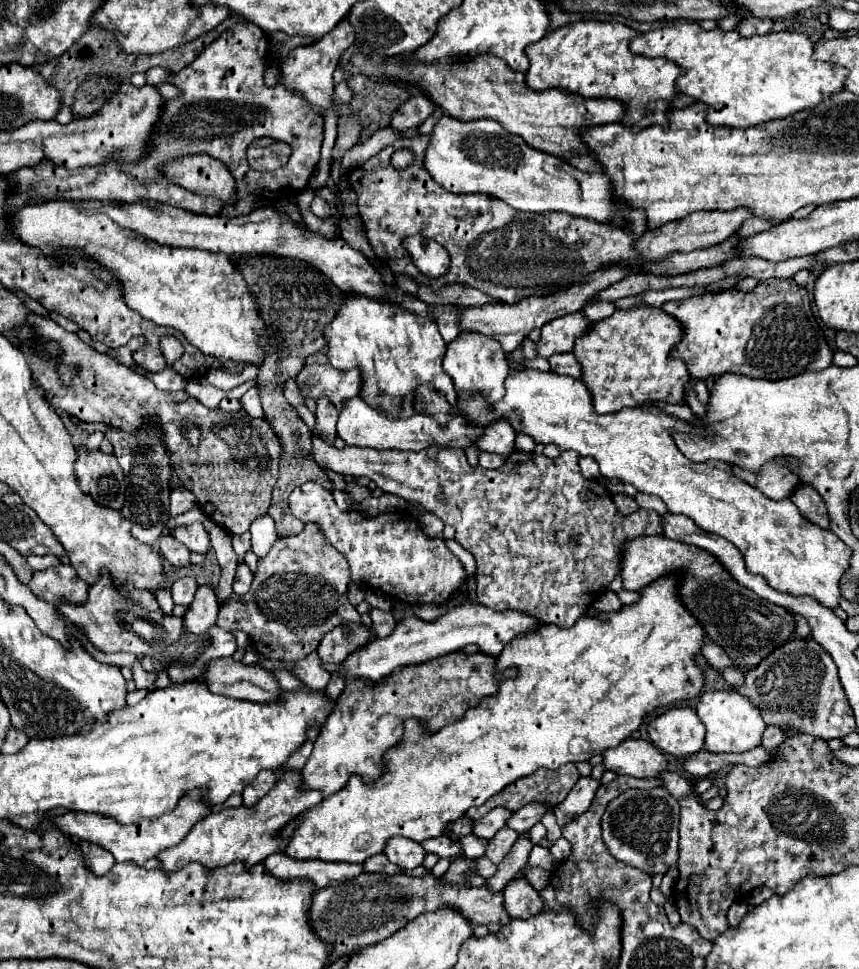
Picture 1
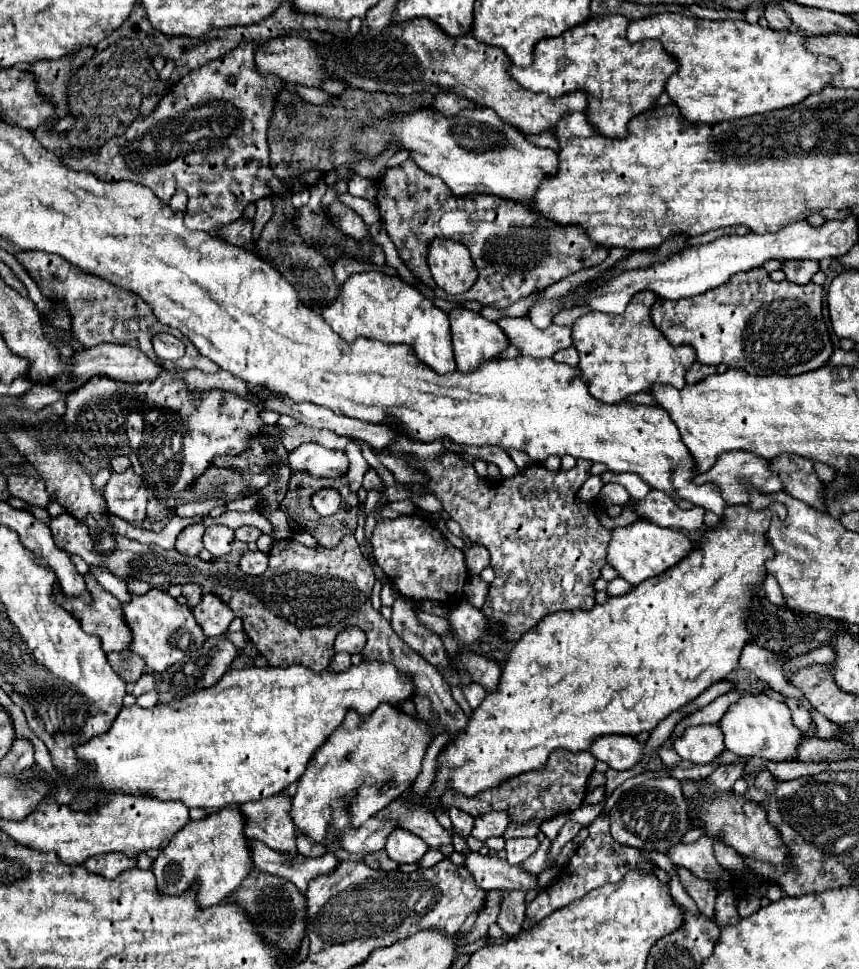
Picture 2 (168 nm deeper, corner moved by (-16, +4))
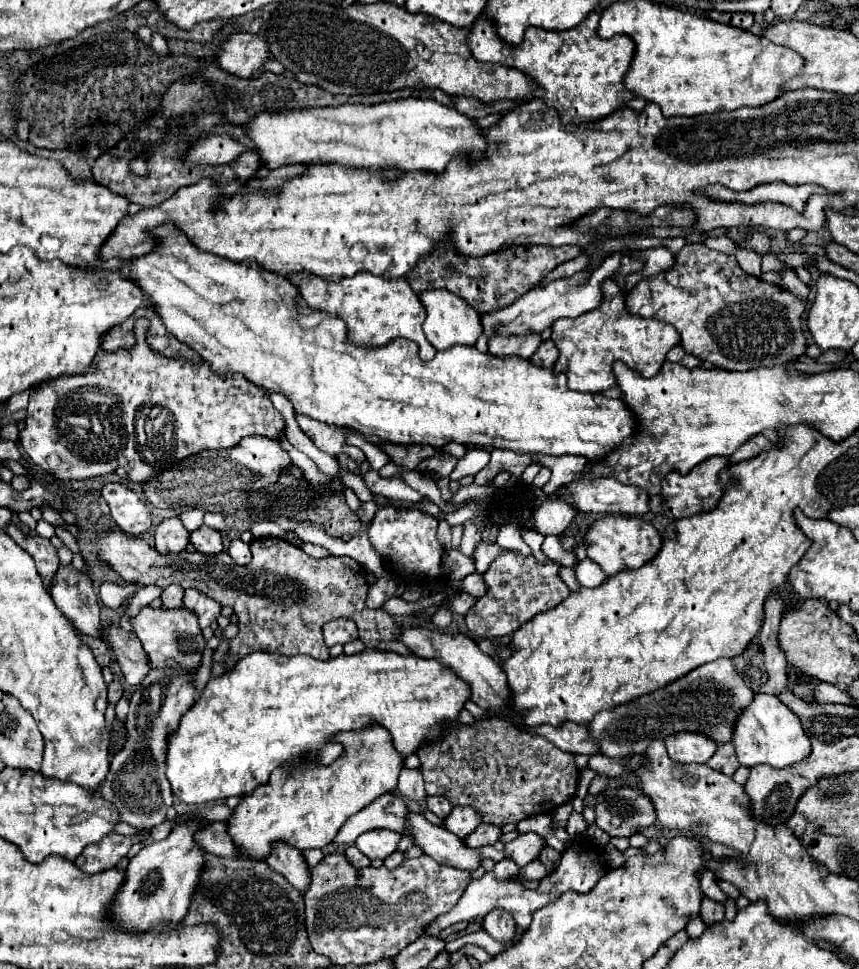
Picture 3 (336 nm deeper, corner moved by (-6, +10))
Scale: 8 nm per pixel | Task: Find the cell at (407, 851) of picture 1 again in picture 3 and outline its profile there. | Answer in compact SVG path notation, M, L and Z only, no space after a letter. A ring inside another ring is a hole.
M368 830L368 832L360 834L354 844L370 860L374 860L374 858L384 860L388 854L392 854L396 850L400 838L402 836L398 832L390 832L390 830Z

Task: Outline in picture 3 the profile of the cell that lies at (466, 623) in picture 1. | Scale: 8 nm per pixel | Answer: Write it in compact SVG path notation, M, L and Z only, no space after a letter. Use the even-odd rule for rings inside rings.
M456 549L444 553L441 567L445 576L450 580L461 581L466 576L476 572L473 560Z

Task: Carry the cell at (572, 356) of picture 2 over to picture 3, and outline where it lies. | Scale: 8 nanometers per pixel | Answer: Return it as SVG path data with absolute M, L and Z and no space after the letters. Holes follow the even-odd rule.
M546 340L546 342L542 342L540 348L530 356L530 362L532 362L534 366L552 368L556 358L558 358L558 352L556 352L556 348L554 348L554 342L552 342L552 340Z

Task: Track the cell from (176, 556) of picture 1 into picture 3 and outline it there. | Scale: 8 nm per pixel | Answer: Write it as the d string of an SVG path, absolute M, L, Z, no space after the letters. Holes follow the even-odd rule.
M166 518L156 526L154 532L154 546L158 552L168 554L168 552L182 552L188 546L190 534L182 526L180 518Z

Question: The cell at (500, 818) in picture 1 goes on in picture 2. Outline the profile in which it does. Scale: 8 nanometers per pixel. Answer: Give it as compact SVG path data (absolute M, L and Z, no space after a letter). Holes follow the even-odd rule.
M488 812L488 814L480 814L480 816L476 816L472 836L484 842L484 840L488 840L492 836L502 836L506 832L508 824L510 824L508 812Z

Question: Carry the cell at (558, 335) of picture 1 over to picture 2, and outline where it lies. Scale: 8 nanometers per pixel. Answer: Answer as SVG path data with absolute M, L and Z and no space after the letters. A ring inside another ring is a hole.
M502 318L498 326L510 338L510 344L518 346L524 356L532 358L552 358L558 350L570 348L574 344L572 326L548 326L546 330L536 330L528 318Z

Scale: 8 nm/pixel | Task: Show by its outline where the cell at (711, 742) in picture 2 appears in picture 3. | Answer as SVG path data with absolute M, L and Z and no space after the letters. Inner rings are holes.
M678 732L674 736L668 736L664 744L668 756L680 764L706 764L716 750L714 740L706 740L706 736L698 736L696 732Z

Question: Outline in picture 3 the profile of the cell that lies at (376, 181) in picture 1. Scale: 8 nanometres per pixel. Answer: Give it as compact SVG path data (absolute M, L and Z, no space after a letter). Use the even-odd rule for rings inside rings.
M440 244L438 252L434 252L434 256L426 256L426 260L420 260L418 268L414 268L414 272L410 272L410 276L406 278L416 294L422 288L446 288L456 296L462 296L474 310L484 314L510 306L518 296L526 294L532 286L540 284L558 264L564 264L566 260L578 256L578 252L580 248L574 246L538 246L538 262L516 264L510 256L502 252L482 256L482 260L462 260L462 256L454 252L454 248L446 248L446 244Z

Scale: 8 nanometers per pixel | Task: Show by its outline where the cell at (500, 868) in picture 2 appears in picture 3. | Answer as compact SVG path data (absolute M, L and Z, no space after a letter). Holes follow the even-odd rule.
M406 814L404 834L410 834L414 846L418 846L422 854L434 858L440 864L470 870L476 870L480 866L480 852L470 852L470 848L466 848L458 836L454 836L452 832L444 832L444 828L440 826L430 824L422 814Z

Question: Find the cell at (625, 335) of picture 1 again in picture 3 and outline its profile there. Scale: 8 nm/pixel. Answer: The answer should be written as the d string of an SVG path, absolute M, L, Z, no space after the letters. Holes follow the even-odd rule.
M614 280L602 282L602 302L596 310L590 310L578 318L558 318L552 324L550 338L560 352L554 372L564 372L568 376L568 386L578 392L602 392L612 388L616 384L612 374L614 360L622 360L632 370L638 370L642 376L650 378L658 374L668 350L680 344L680 336L674 328L670 328L670 324L638 318L626 312L624 292L614 284Z

